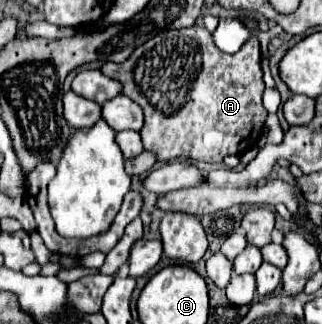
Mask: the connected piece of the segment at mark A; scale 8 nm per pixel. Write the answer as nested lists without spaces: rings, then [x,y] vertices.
[[[194,24],[190,28],[162,32],[138,46],[122,64],[106,62],[100,70],[110,78],[118,78],[118,82],[122,82],[122,94],[142,108],[142,144],[146,150],[154,150],[160,162],[222,162],[224,156],[240,156],[258,144],[258,136],[262,134],[262,124],[266,122],[268,112],[262,106],[264,82],[260,68],[260,42],[256,38],[250,38],[236,54],[224,54],[214,46],[210,32],[204,26]]]

